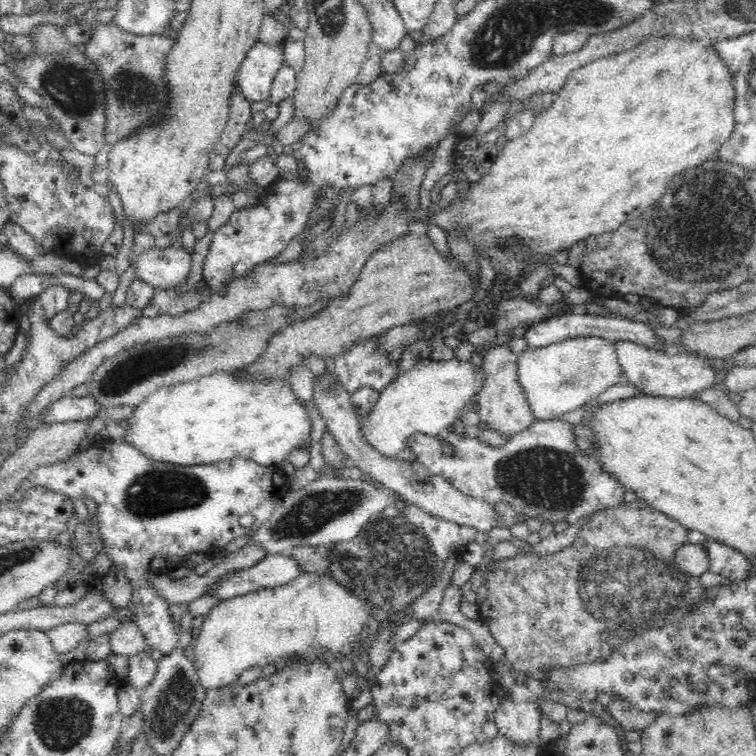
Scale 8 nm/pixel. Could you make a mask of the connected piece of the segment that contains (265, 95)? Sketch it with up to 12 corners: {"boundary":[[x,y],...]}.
{"boundary":[[258,41],[236,74],[246,102],[268,101],[284,62],[280,44]]}

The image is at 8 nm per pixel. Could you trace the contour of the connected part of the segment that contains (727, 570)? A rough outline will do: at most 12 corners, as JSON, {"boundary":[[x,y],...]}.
{"boundary":[[718,541],[703,545],[708,572],[732,581],[752,578],[744,554]]}

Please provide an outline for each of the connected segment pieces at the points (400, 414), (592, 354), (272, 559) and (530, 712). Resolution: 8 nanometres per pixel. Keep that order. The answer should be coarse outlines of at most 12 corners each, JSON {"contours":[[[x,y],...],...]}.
{"contours":[[[419,360],[360,418],[365,440],[397,457],[438,437],[476,399],[482,366]],[[572,337],[517,354],[537,420],[623,381],[615,344]],[[288,553],[266,554],[207,594],[226,600],[304,574]],[[504,698],[495,713],[499,734],[534,742],[542,710],[535,701]]]}

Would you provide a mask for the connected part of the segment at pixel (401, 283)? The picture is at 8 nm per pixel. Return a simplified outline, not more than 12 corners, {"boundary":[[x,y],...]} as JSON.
{"boundary":[[424,228],[380,246],[348,292],[279,328],[255,380],[450,312],[478,287]]}

